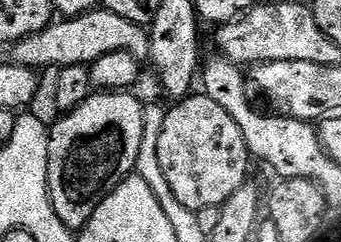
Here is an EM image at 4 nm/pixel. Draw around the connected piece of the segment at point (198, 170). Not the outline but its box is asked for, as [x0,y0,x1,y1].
[159,95,251,211]

